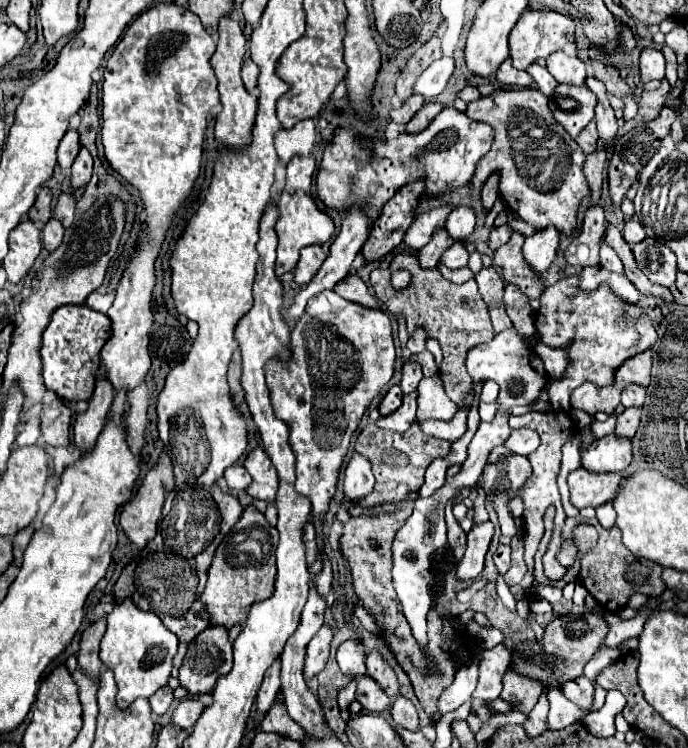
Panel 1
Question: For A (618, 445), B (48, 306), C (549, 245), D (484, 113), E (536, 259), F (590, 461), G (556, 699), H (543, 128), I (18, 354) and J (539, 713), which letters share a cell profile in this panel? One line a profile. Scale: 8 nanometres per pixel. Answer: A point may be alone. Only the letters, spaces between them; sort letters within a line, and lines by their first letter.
A F
B I
C E
D H
G
J

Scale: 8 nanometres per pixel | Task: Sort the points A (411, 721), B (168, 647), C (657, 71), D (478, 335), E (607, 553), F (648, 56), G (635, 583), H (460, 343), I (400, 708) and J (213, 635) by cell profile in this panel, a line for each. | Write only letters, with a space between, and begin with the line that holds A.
A I
B
C F
D H
E G
J

